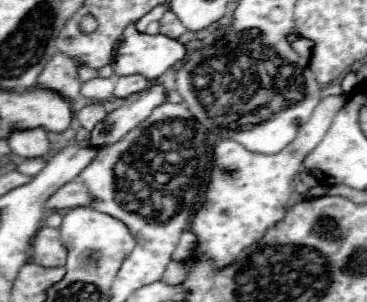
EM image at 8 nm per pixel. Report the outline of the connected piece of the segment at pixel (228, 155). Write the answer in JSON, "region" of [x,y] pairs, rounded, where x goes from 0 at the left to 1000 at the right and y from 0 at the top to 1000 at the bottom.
{"region":[[[932,315],[883,321],[856,361],[834,414],[823,414],[812,454],[752,513],[708,513],[659,493],[643,467],[594,467],[583,487],[583,553],[572,579],[572,613],[561,632],[561,672],[540,692],[518,738],[518,765],[540,785],[529,831],[534,858],[578,858],[589,877],[621,877],[681,818],[714,772],[763,732],[779,705],[779,672],[796,646],[796,599],[823,560],[823,533],[866,467],[888,447],[910,381],[932,361],[943,328]]]}

